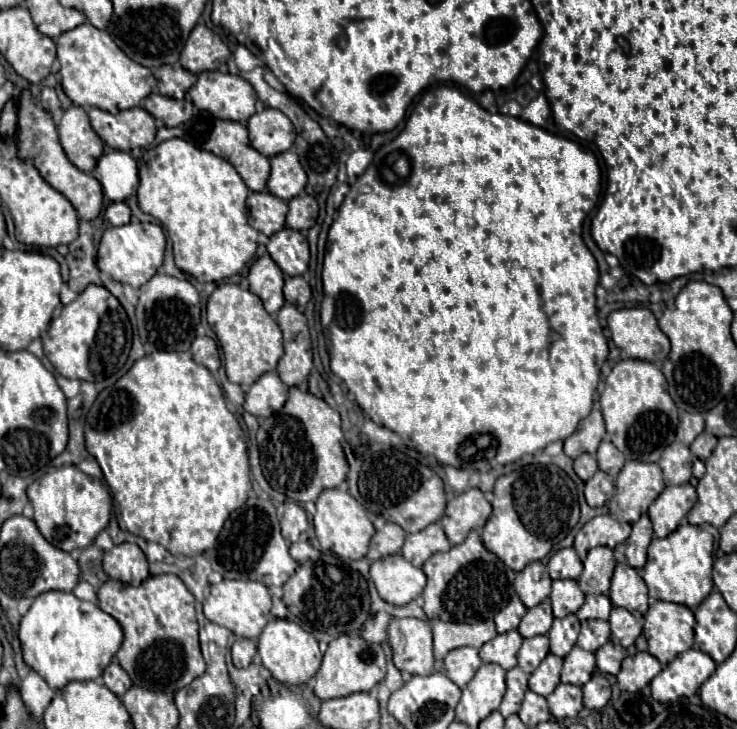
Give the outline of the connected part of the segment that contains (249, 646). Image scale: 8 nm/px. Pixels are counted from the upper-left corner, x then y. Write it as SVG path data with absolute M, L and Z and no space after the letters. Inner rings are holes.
M238 639L232 645L232 661L236 667L248 667L252 657L256 655L256 641L254 639Z

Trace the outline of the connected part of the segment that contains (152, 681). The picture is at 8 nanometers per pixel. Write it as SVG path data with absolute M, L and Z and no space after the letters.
M178 575L148 577L138 587L108 579L98 589L98 607L122 625L124 641L116 659L134 685L162 693L176 693L204 673L206 663L200 653L194 605L194 595Z

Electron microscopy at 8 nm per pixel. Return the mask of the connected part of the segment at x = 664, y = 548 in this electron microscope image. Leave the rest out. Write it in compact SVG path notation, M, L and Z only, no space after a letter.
M682 523L674 533L664 539L652 539L648 549L648 561L644 565L644 581L648 585L650 597L660 601L672 601L686 605L690 609L698 607L712 591L712 565L714 565L714 541L712 537L696 525Z

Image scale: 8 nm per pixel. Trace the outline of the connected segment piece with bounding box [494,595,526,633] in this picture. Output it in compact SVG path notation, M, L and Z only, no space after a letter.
M514 595L514 597L510 599L510 603L494 617L496 631L498 631L498 633L506 633L506 631L516 629L518 623L520 623L520 619L524 617L524 613L526 613L524 603Z

